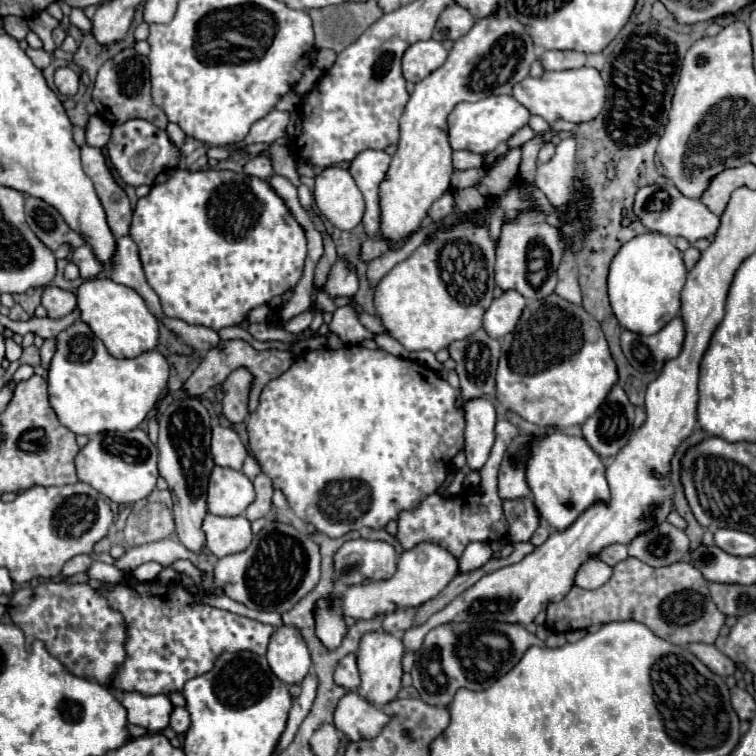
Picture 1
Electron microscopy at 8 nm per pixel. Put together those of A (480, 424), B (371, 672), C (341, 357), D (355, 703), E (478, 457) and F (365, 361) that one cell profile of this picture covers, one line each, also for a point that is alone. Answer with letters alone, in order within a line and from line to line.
A E
B
C F
D

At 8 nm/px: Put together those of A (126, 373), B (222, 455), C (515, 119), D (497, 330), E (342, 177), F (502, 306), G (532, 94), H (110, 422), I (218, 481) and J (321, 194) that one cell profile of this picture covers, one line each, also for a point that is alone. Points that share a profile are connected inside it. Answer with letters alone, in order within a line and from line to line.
A H
B
C
D F
E J
G
I

